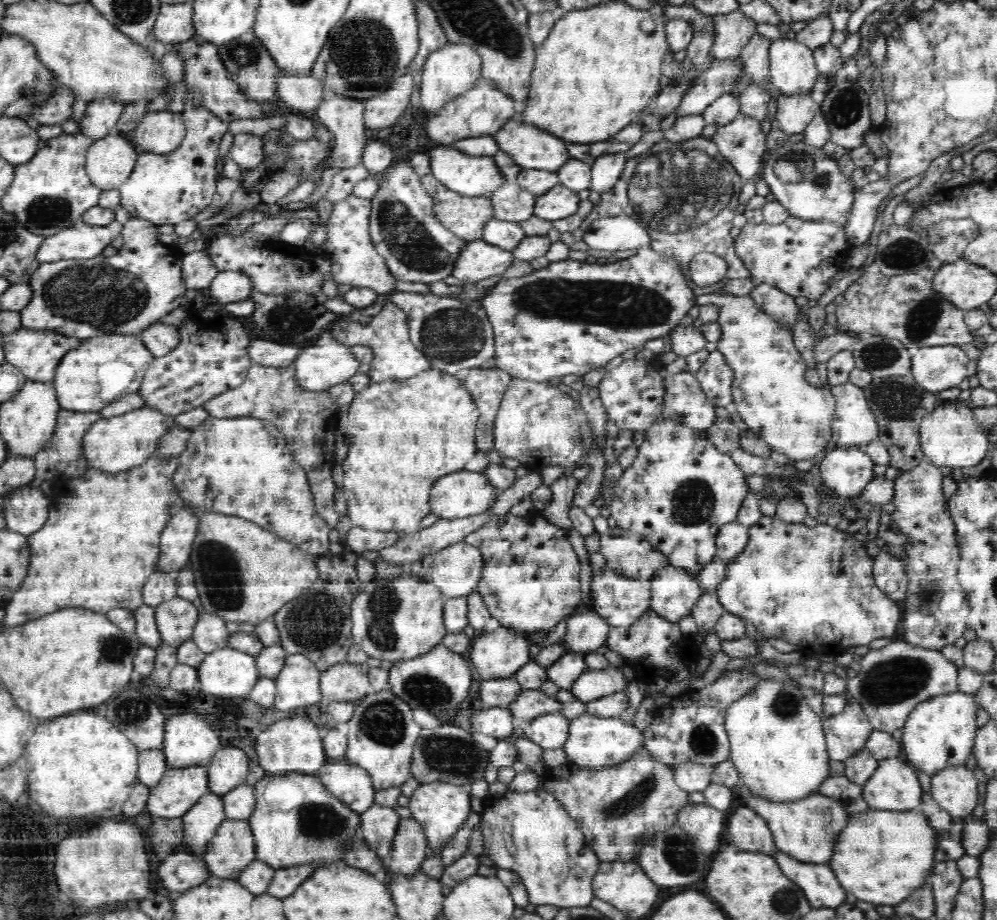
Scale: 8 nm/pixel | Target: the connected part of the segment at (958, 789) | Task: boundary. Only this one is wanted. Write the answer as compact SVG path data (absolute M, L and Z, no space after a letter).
M966 766L943 770L931 778L931 799L955 820L972 817L972 810L978 806L981 793L974 773Z

